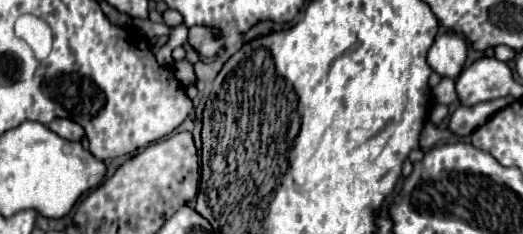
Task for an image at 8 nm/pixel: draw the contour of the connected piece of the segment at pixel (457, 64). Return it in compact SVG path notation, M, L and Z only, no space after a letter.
M446 32L436 36L432 48L428 50L428 64L440 76L456 78L466 62L466 42L462 36Z

